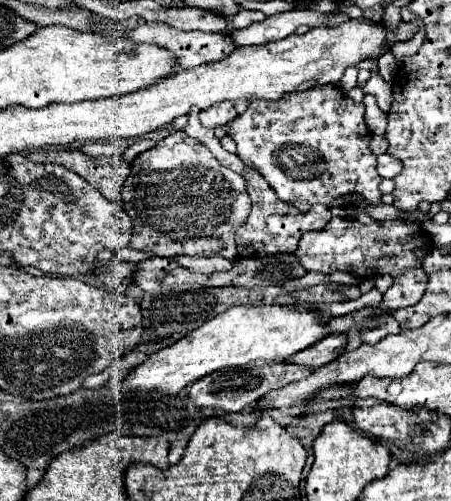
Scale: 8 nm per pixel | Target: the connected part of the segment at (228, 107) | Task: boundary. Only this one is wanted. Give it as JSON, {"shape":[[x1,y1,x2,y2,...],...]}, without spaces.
{"shape":[[217,103,213,107,207,107,203,111,199,111,199,121,209,127,209,129,217,129,227,125,229,121,233,121,237,117,237,111,233,107,233,103]]}

